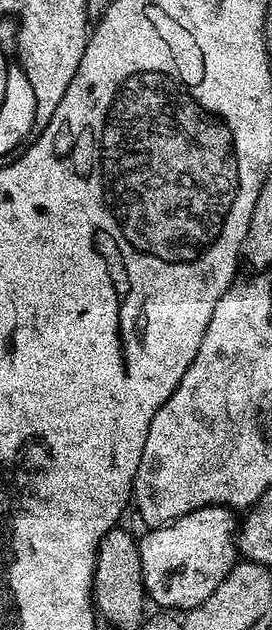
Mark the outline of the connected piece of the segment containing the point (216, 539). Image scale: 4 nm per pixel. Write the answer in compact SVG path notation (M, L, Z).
M204 506L202 510L191 512L187 516L175 519L168 526L155 526L146 529L145 535L139 538L137 543L142 564L142 584L145 593L150 599L158 602L158 607L168 608L173 612L188 612L197 606L223 584L227 572L237 565L239 551L235 541L235 535L239 529L238 519L233 519L234 511L228 506Z

